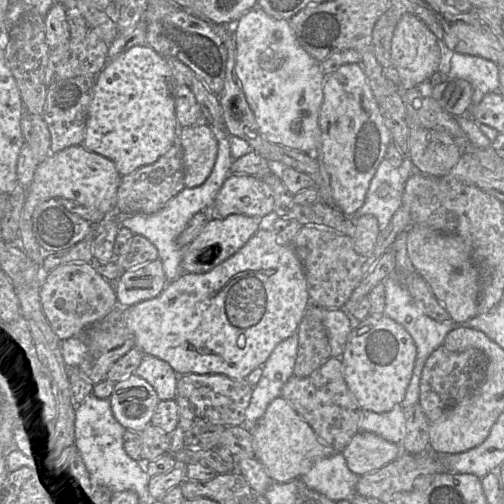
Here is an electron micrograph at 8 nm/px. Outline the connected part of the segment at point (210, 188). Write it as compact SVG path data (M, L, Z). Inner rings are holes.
M223 121L223 127L211 127L211 129L212 129L212 131L213 131L213 133L214 133L217 141L218 141L218 152L217 152L217 158L216 158L214 167L213 167L210 175L208 176L208 178L201 185L199 185L199 186L196 186L196 187L193 187L193 188L184 187L176 196L174 196L173 198L171 198L160 210L158 210L155 213L152 213L152 214L133 214L131 216L129 216L129 217L127 217L127 218L122 219L122 220L119 221L119 225L120 226L123 226L123 227L129 229L133 234L142 235L143 237L147 238L156 247L157 252L158 252L158 259L162 262L162 267L163 267L163 271L164 271L164 274L165 274L167 282L175 280L178 276L180 276L182 274L181 260L182 260L182 252L183 252L183 249L185 247L180 247L178 245L177 239L178 239L179 235L185 229L185 227L188 224L188 222L190 221L190 219L197 212L200 212L200 211L204 212L204 214L205 214L205 222L208 222L208 221L212 220L213 218L215 218L215 211L214 211L214 207L213 207L215 198L216 198L217 194L219 193L219 191L220 191L220 189L221 189L224 181L228 178L228 176L230 174L232 174L231 171L230 171L231 164L232 164L232 161L233 161L233 158L231 156L231 151L230 151L230 143L229 143L229 137L230 137L230 135L228 134L228 132L226 131L226 129L224 128L224 121Z

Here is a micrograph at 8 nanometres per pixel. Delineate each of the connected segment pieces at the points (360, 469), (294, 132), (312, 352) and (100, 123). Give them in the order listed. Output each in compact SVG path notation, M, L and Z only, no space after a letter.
M358 432L342 452L347 467L357 476L381 469L402 453L401 445L371 432Z
M261 8L249 10L235 24L235 72L263 136L272 143L316 154L321 144L319 113L325 75L320 63L300 45L289 20L275 19Z
M310 304L299 324L294 376L307 377L332 358L327 331L322 320L322 309L329 308Z
M135 45L119 54L95 77L82 145L110 159L121 176L154 163L178 136L176 86L165 57L149 45Z

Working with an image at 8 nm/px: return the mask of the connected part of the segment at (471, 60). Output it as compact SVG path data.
M453 53L446 80L464 79L472 86L470 109L475 107L490 92L498 92L498 65L494 62L466 54Z

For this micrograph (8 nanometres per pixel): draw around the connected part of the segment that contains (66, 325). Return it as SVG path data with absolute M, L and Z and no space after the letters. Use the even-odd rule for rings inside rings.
M68 262L55 267L45 274L43 273L39 294L43 313L52 330L61 341L83 336L89 327L118 305L114 283L110 283L102 277L88 262Z

